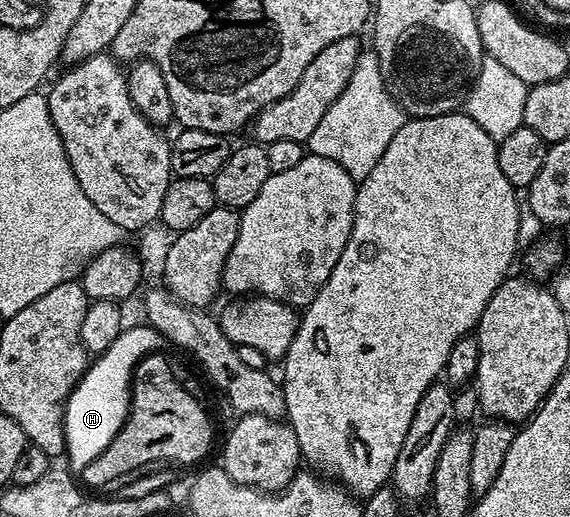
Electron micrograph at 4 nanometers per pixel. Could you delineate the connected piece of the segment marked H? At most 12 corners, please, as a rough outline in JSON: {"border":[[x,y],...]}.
{"border":[[124,328],[67,399],[65,461],[82,471],[127,422],[131,376],[165,338]]}

